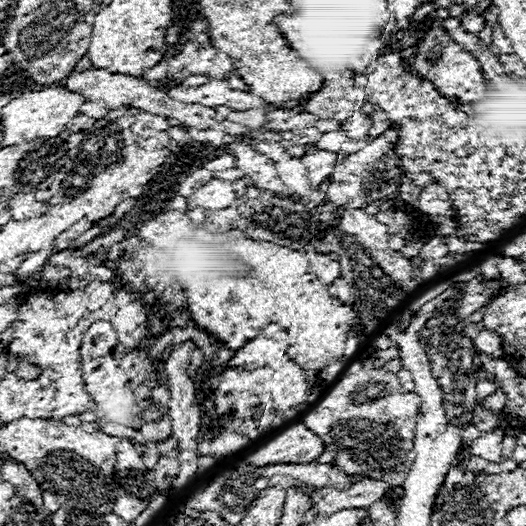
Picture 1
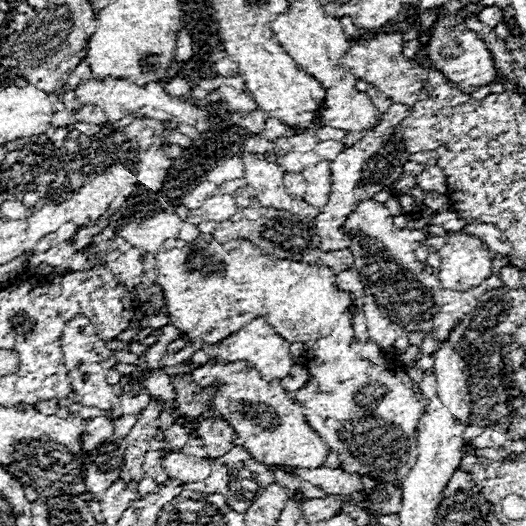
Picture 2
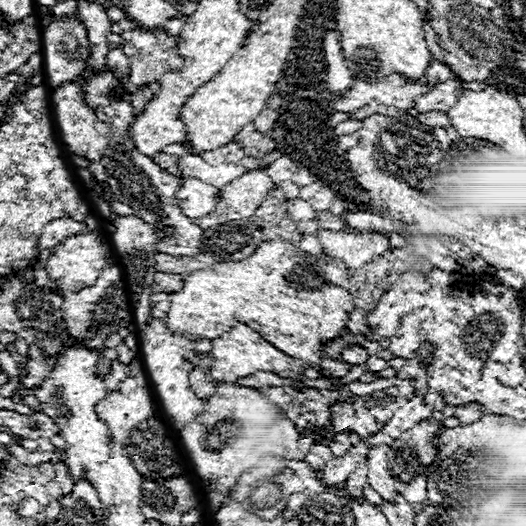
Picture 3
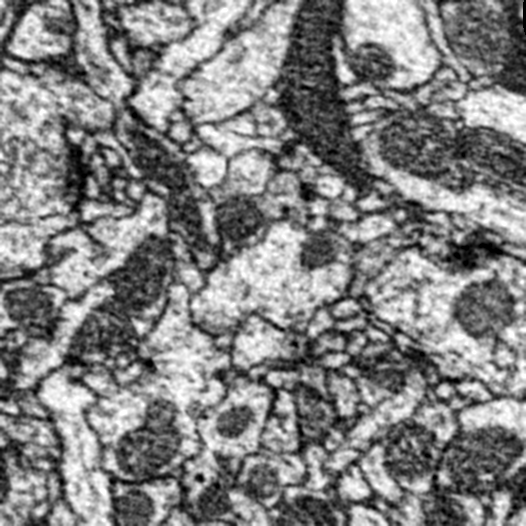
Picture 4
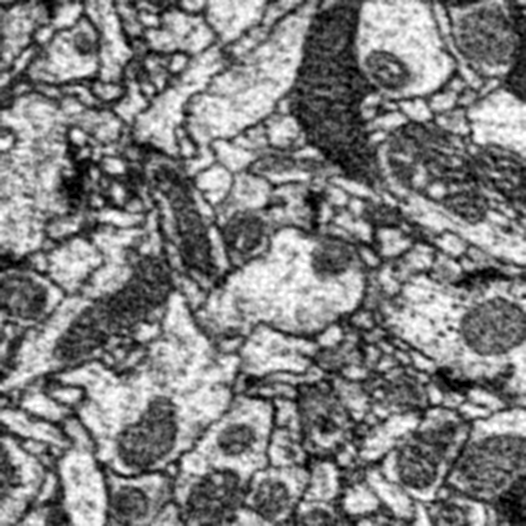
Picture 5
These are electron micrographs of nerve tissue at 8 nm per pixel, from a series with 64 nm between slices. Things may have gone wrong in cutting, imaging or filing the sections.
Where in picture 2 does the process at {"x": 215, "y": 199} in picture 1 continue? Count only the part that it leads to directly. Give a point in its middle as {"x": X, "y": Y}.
{"x": 221, "y": 207}

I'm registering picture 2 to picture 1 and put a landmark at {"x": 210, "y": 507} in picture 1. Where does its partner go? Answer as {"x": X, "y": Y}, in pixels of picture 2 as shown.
{"x": 217, "y": 491}

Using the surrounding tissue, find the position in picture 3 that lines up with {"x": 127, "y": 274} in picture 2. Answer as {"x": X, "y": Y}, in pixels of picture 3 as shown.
{"x": 379, "y": 290}

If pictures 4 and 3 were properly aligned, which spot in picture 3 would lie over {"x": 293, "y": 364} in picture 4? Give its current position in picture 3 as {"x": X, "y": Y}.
{"x": 291, "y": 383}

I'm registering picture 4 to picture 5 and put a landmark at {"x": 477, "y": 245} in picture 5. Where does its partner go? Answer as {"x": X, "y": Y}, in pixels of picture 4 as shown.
{"x": 466, "y": 215}

